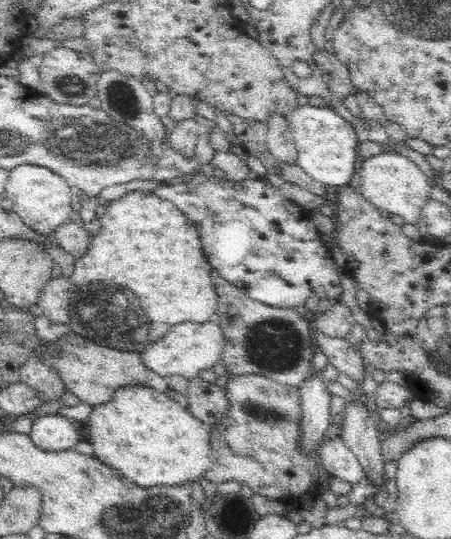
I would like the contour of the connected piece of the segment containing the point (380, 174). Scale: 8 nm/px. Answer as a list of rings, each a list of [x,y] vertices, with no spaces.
[[[381,152],[363,160],[360,174],[358,191],[373,207],[400,216],[406,224],[417,224],[422,207],[430,200],[430,185],[426,174],[413,161],[399,153]]]

